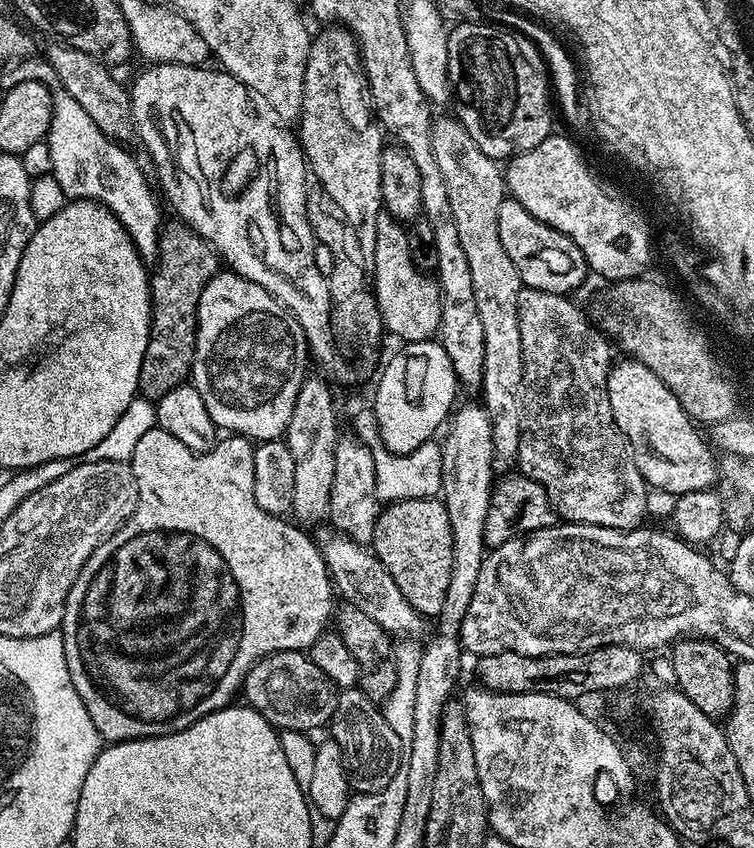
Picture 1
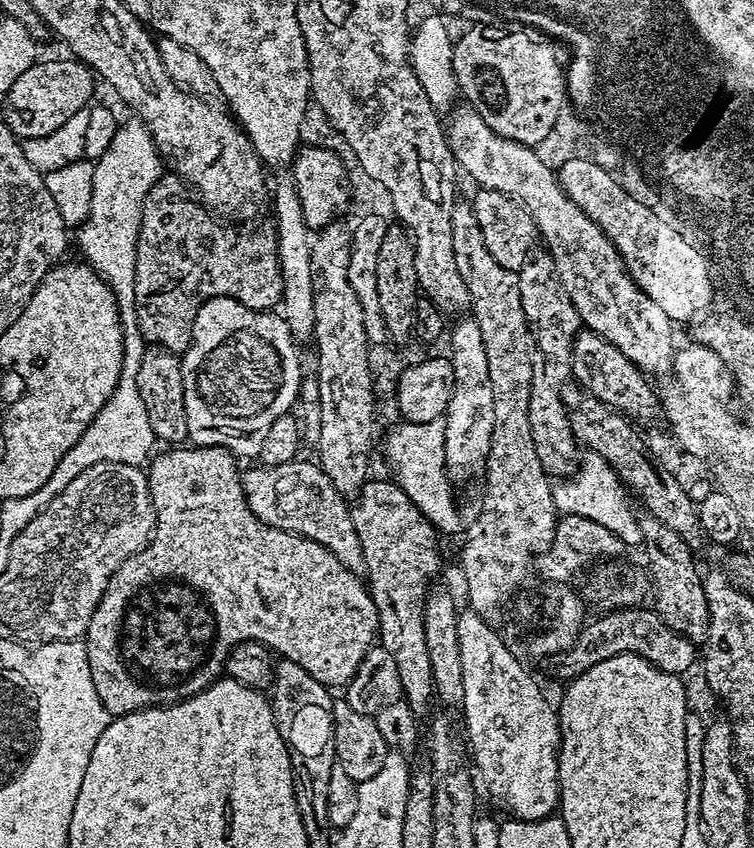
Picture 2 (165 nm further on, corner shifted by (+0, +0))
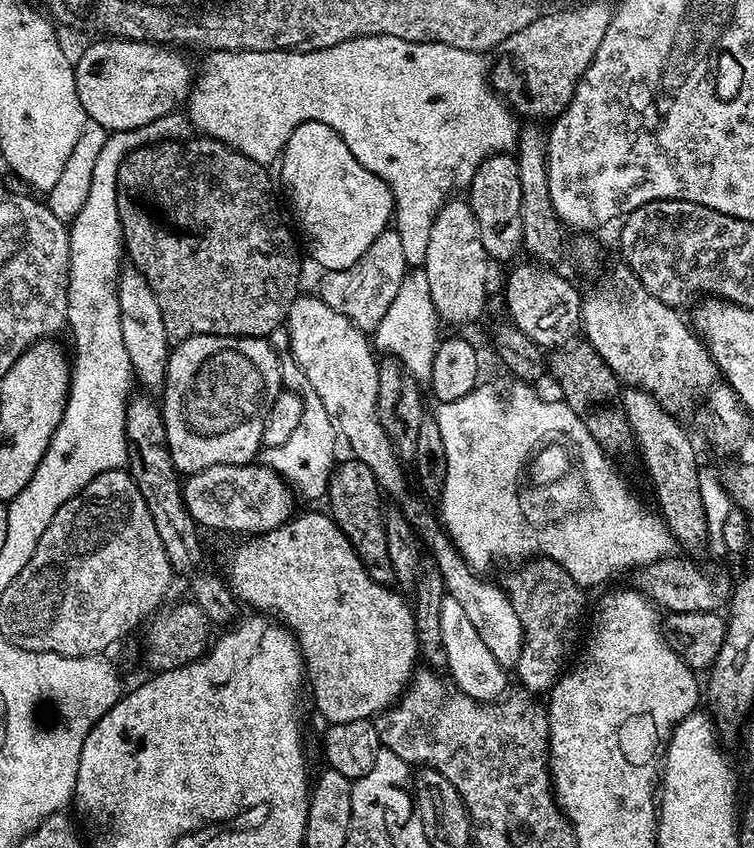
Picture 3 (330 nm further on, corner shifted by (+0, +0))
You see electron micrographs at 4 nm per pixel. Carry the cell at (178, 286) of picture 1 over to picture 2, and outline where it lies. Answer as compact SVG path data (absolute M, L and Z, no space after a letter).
M175 174L161 175L146 194L142 202L141 228L138 230L134 302L138 326L149 345L164 348L167 352L184 353L192 341L192 327L198 310L215 296L234 296L242 302L242 306L259 312L275 309L283 301L284 283L280 273L280 256L276 253L275 231L252 228L249 232L235 232L228 224L231 223L221 222L205 208L190 191L189 185Z

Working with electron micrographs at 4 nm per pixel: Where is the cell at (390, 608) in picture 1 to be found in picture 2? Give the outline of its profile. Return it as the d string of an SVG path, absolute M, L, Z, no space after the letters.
M297 458L282 466L255 466L243 473L244 497L252 513L263 524L274 526L295 536L305 536L318 546L326 546L346 570L360 574L364 572L362 544L354 531L352 510L349 501L330 482L319 463L312 464L305 458Z

